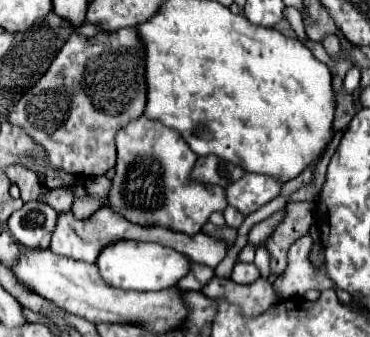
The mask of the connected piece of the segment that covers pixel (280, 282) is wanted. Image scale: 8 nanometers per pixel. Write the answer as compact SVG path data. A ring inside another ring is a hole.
M307 233L299 241L293 243L287 255L287 269L275 279L275 293L279 293L279 301L287 301L291 297L301 297L309 289L334 289L341 301L351 303L352 297L346 291L335 289L335 284L331 283L325 275L325 269L315 269L309 261L309 251L311 251L313 240Z

